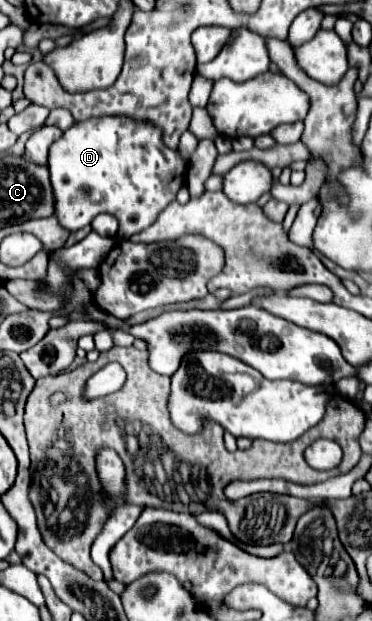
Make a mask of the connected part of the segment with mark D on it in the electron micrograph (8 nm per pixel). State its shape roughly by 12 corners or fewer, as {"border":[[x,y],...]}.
{"border":[[75,122],[51,144],[55,218],[125,240],[187,180],[161,130]]}

